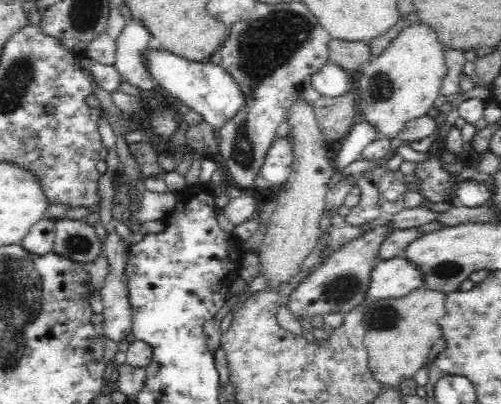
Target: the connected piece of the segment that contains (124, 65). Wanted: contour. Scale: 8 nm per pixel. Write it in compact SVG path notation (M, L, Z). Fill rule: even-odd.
M134 19L123 28L116 40L116 61L113 65L121 80L137 91L151 92L156 87L142 61L142 52L151 44L153 41L147 29Z

